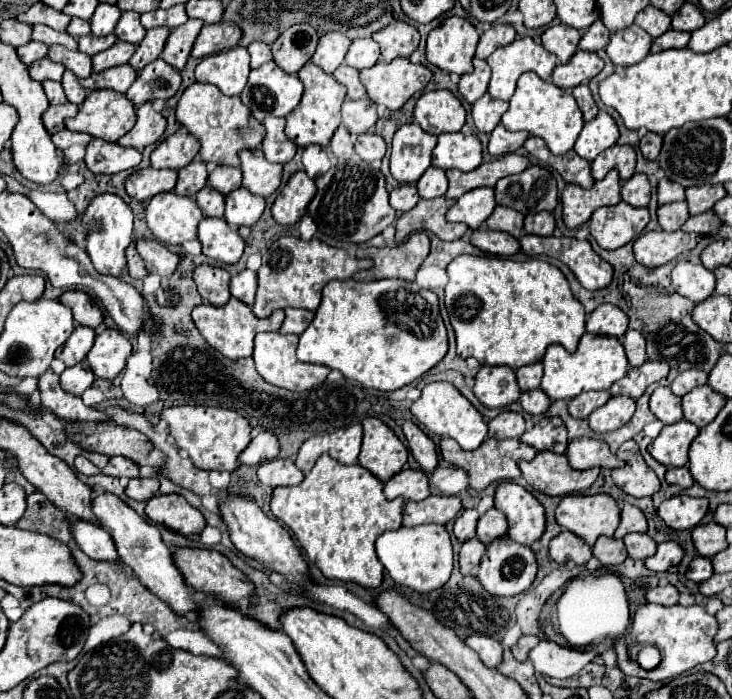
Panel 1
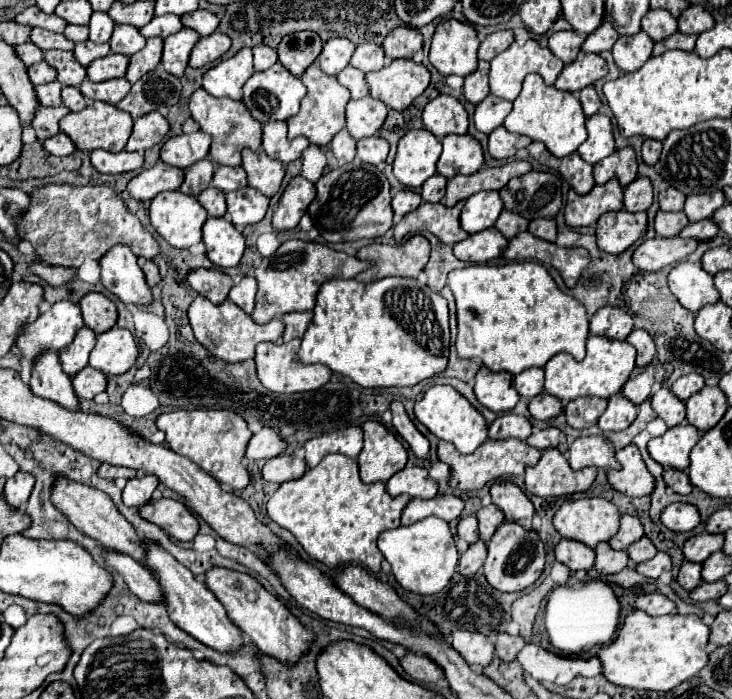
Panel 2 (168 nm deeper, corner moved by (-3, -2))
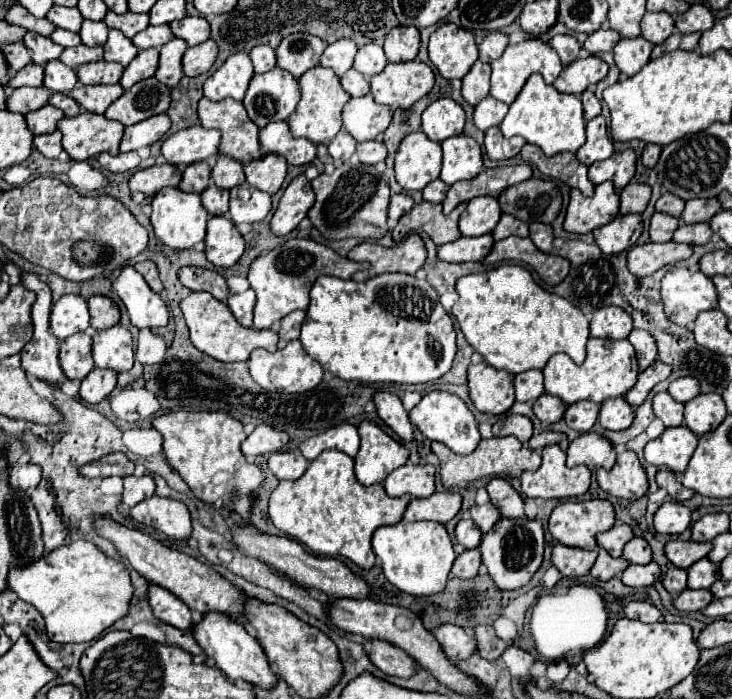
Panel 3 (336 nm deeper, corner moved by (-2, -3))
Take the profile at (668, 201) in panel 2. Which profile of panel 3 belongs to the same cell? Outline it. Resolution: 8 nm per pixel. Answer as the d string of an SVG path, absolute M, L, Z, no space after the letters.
M663 193L657 199L657 203L655 203L655 209L657 211L667 213L667 215L673 215L673 217L681 217L683 207L685 207L685 201L681 197L675 197L673 193Z

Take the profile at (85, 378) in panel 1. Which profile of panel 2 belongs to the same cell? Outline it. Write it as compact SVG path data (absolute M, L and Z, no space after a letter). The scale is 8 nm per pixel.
M86 366L84 370L80 370L72 378L72 384L74 384L74 392L76 392L78 398L92 400L96 394L100 394L100 392L106 390L108 378L100 370L96 370L92 366Z

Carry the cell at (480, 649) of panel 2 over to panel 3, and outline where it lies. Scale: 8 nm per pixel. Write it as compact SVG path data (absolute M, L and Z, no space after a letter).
M441 625L441 627L433 629L433 635L439 643L443 643L443 651L455 663L465 661L473 653L477 653L477 639L473 635L469 635L463 627Z

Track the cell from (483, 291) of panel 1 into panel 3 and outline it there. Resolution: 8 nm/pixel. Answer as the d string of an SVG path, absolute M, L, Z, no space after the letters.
M499 265L485 273L459 277L455 283L459 301L453 305L467 343L483 355L485 363L507 373L543 369L551 355L567 353L575 363L585 361L589 321L571 301L545 291L521 265Z

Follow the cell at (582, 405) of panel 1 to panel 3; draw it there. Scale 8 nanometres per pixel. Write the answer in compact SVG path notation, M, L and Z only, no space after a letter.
M579 401L579 403L573 403L573 405L567 407L563 419L571 429L585 433L595 425L597 417L599 417L599 405L597 403Z

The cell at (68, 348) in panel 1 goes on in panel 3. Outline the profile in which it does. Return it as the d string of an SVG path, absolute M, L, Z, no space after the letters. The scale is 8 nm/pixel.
M75 333L67 341L61 341L59 361L69 379L83 379L93 369L91 343L93 339L89 333Z

